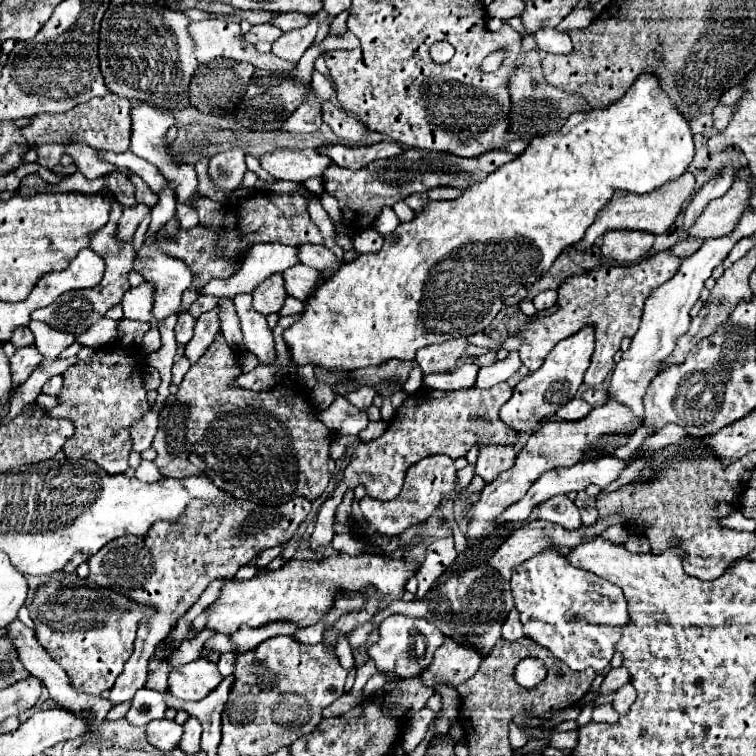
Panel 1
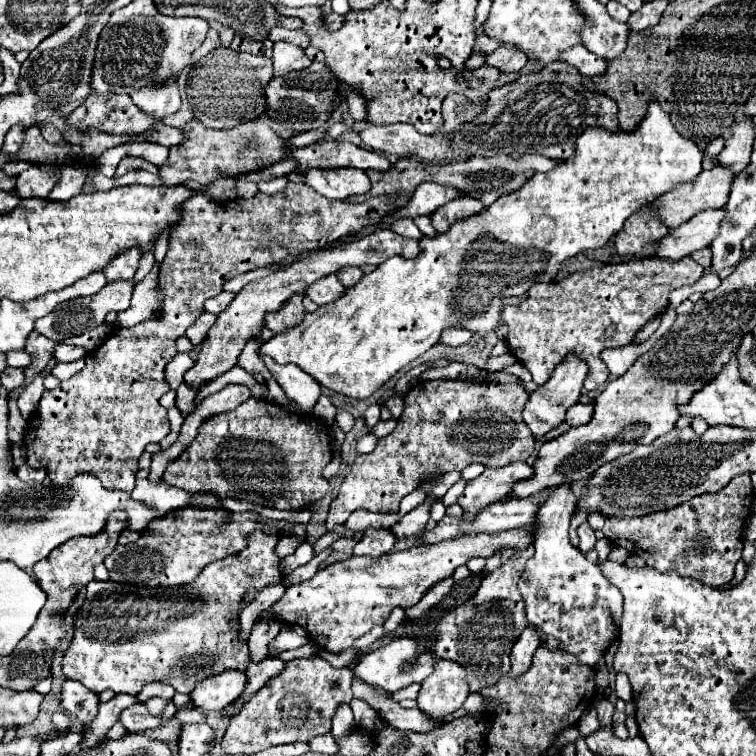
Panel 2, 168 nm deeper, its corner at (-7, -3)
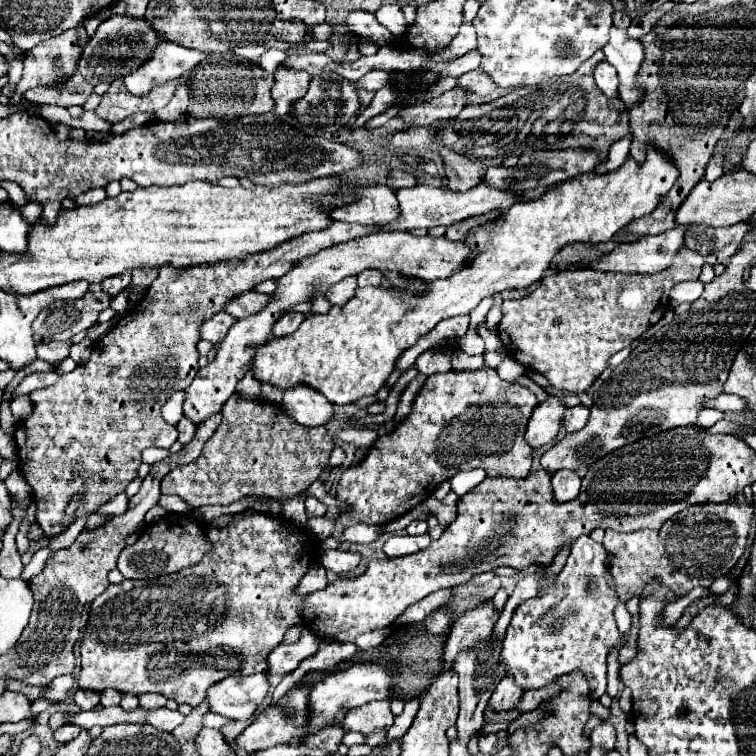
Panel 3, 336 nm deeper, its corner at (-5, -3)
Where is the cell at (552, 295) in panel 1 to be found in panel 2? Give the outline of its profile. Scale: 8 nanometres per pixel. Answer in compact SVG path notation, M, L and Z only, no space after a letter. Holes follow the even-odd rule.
M656 99L648 101L648 107L646 107L646 115L642 117L640 125L626 133L626 131L618 131L618 133L612 133L612 131L606 131L604 127L588 127L578 139L576 139L576 147L574 147L574 155L572 159L564 159L560 161L552 171L548 173L536 173L532 175L530 179L526 179L526 183L518 189L518 191L512 191L508 195L502 195L500 199L496 199L490 207L486 207L484 211L472 215L472 217L466 217L466 219L458 219L452 223L452 227L446 231L446 233L436 233L434 237L422 237L418 241L420 245L420 253L414 257L414 259L406 259L402 255L394 255L390 257L388 261L384 261L382 265L378 265L372 273L366 273L362 275L362 279L354 285L354 287L348 287L344 291L344 295L340 299L336 299L334 303L328 303L328 305L322 305L318 307L314 313L306 313L304 315L304 321L300 325L294 325L278 335L274 335L270 341L266 341L262 345L262 353L264 355L270 355L276 363L294 363L298 365L302 371L306 371L308 375L312 375L320 385L332 389L332 391L338 391L338 393L344 393L348 397L354 397L354 399L366 399L370 397L378 387L382 387L398 369L410 365L414 359L418 359L420 355L424 355L432 345L436 345L442 337L442 331L448 329L448 327L464 327L472 333L478 333L480 337L486 337L488 333L492 333L498 323L500 323L500 315L502 315L502 299L506 297L512 297L512 295L522 295L526 293L534 283L548 283L552 279L556 279L562 263L570 257L574 257L576 253L580 251L588 251L588 249L598 249L598 247L604 247L604 243L616 235L624 221L636 213L642 205L654 201L656 197L672 191L674 187L678 185L684 185L684 183L690 183L692 179L696 179L702 171L702 151L698 149L698 145L694 143L694 139L690 137L684 137L676 131L676 127L672 125L670 121L670 115L660 107L660 103Z

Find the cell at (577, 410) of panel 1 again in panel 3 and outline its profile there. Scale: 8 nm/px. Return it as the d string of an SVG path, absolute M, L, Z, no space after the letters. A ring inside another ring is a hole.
M576 405L576 407L570 407L564 411L564 417L562 417L562 425L566 427L568 433L574 433L574 431L580 431L588 421L588 409L584 405Z

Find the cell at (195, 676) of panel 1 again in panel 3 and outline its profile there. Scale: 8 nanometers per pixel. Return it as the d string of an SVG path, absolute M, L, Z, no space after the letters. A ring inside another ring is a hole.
M248 675L248 677L230 677L224 679L222 683L216 683L214 687L210 687L206 701L210 703L210 711L224 715L228 719L240 719L246 721L248 717L254 715L254 711L258 709L258 705L264 701L268 693L268 679L266 675Z

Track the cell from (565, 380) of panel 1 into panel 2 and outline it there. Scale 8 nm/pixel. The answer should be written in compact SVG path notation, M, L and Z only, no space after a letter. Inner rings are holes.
M568 353L556 365L550 379L544 385L540 385L536 391L530 393L530 399L528 399L528 403L526 403L524 411L522 411L522 417L524 417L524 423L528 425L528 429L532 431L534 437L546 435L552 427L556 427L556 425L560 425L564 421L564 415L566 415L568 407L576 405L578 399L580 399L586 375L588 375L588 365L584 363L584 359L580 359L576 353Z

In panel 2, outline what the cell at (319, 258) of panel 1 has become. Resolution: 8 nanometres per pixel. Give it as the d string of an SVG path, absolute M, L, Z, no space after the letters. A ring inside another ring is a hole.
M344 267L342 273L336 273L336 277L344 287L352 287L362 277L362 269L360 267Z

